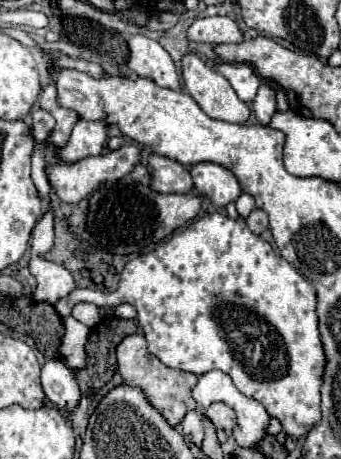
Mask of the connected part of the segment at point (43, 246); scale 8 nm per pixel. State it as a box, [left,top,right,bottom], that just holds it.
[31,213,53,257]

